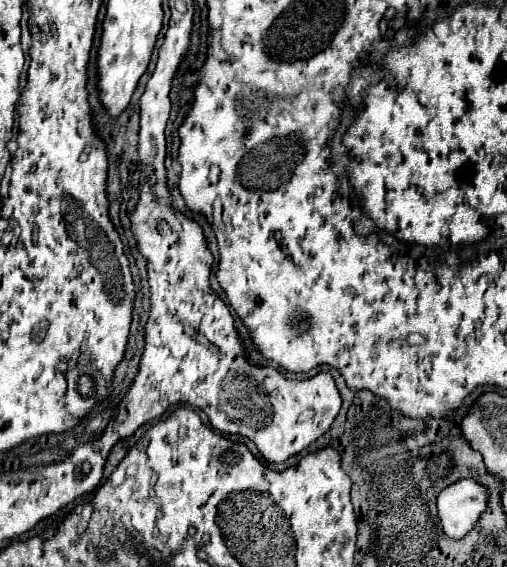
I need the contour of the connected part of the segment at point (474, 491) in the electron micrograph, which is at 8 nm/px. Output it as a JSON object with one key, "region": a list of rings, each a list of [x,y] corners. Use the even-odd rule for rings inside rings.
{"region":[[[462,478],[438,494],[438,518],[446,536],[460,540],[478,526],[482,514],[488,510],[488,488],[472,478]]]}

